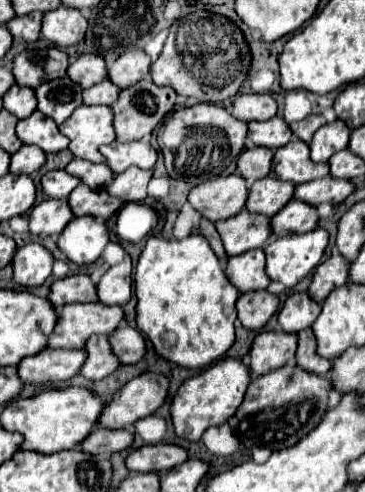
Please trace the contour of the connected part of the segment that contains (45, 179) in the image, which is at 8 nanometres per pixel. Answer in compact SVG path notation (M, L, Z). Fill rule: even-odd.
M52 170L42 176L42 192L48 198L68 198L78 184L78 178L66 174L66 170Z

